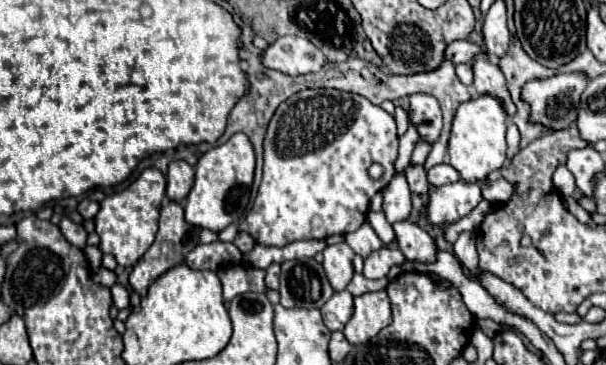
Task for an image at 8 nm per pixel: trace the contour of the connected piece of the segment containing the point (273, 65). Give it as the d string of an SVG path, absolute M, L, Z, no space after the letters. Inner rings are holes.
M280 36L260 54L266 68L290 76L318 72L326 64L322 50L318 50L318 46L314 46L310 40L298 36Z

